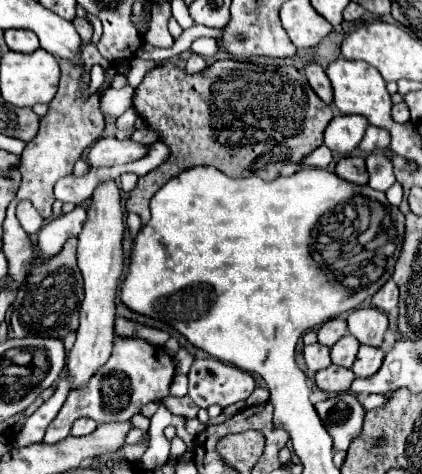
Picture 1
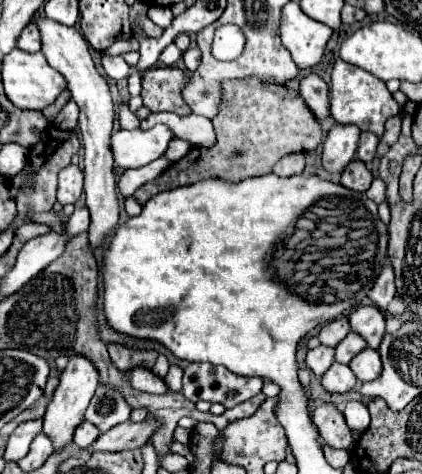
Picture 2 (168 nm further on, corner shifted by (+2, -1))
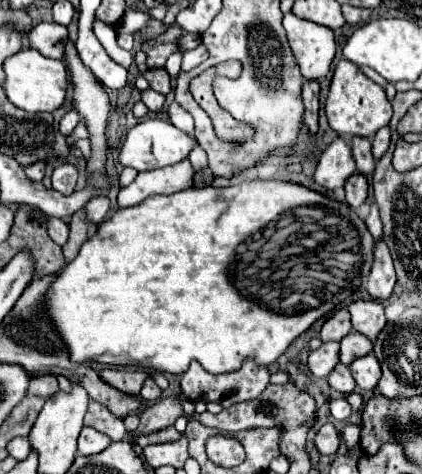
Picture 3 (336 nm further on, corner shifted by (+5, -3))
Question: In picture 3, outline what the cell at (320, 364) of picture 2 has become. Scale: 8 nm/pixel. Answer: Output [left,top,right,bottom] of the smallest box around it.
[307,343,339,377]

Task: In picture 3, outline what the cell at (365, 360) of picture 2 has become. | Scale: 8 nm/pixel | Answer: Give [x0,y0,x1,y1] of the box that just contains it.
[349,353,381,391]

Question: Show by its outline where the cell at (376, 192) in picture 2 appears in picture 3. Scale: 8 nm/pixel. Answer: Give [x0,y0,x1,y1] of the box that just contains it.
[365,203,383,241]

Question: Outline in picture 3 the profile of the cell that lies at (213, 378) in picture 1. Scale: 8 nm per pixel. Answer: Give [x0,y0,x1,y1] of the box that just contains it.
[181,361,269,407]

